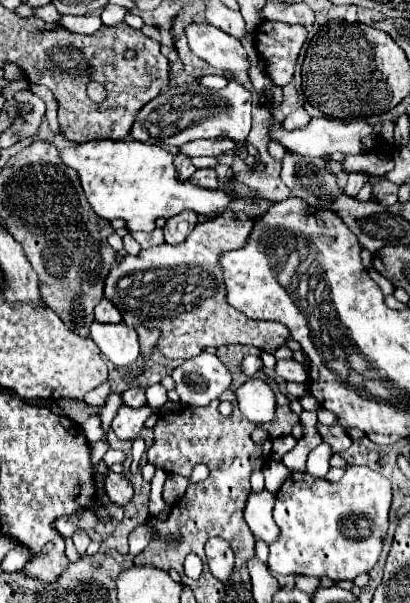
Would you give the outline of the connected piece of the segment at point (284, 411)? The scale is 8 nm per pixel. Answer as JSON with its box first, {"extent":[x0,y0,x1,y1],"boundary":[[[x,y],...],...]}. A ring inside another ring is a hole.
{"extent":[264,381,298,439],"boundary":[[[270,381],[270,385],[272,385],[274,393],[276,393],[276,417],[274,417],[272,421],[268,421],[264,427],[266,427],[266,431],[270,433],[270,437],[272,437],[272,439],[278,439],[278,437],[290,435],[292,427],[298,423],[298,415],[296,415],[296,413],[292,413],[288,397],[286,397],[286,395],[282,395],[282,393],[278,391],[276,383],[272,383],[272,381]]]}

